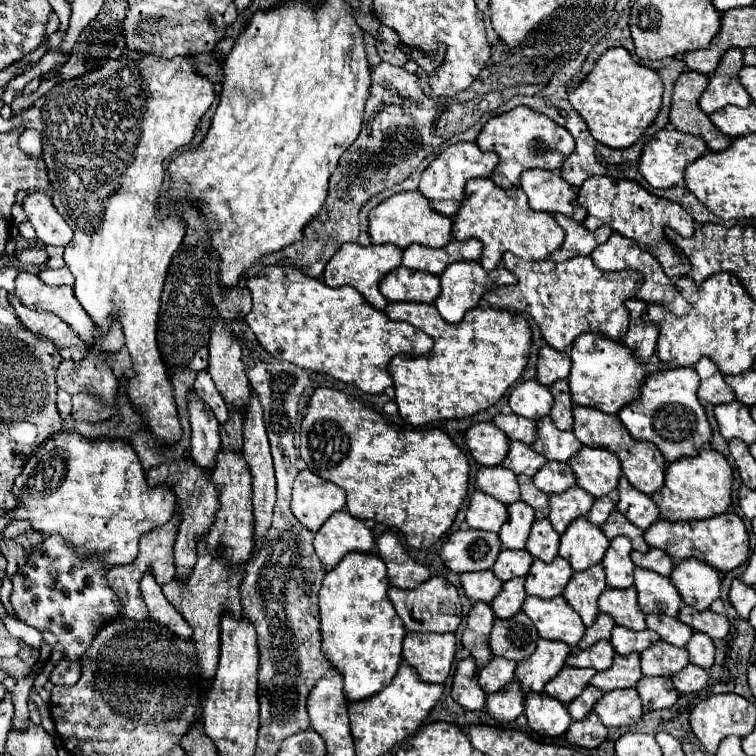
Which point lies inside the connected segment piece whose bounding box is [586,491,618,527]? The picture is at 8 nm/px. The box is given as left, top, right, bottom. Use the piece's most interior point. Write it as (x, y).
(602, 506)

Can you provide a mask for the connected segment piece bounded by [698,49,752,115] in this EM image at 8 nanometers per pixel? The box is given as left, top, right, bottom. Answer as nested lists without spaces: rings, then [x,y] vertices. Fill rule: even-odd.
[[[728,49],[722,55],[722,61],[714,69],[712,77],[708,79],[706,91],[698,99],[698,105],[706,115],[722,109],[726,105],[746,107],[752,103],[750,95],[740,87],[740,81],[738,81],[740,69],[742,69],[742,51]]]

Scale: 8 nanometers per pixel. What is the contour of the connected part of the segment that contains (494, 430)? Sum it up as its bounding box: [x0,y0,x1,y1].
[464,423,510,467]

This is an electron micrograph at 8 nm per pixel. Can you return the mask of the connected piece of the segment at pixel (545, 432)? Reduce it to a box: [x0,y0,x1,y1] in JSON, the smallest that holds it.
[530,417,582,461]

